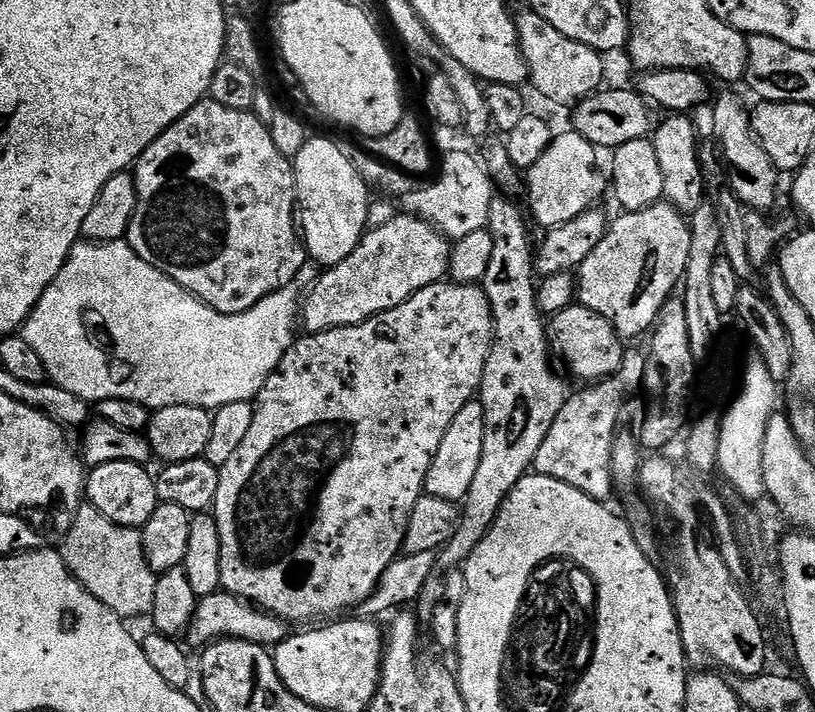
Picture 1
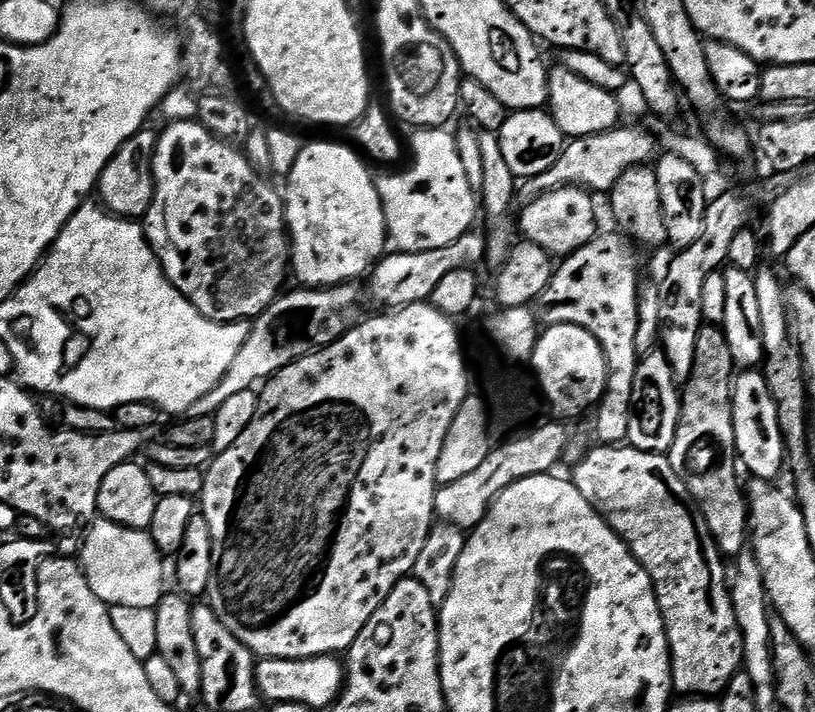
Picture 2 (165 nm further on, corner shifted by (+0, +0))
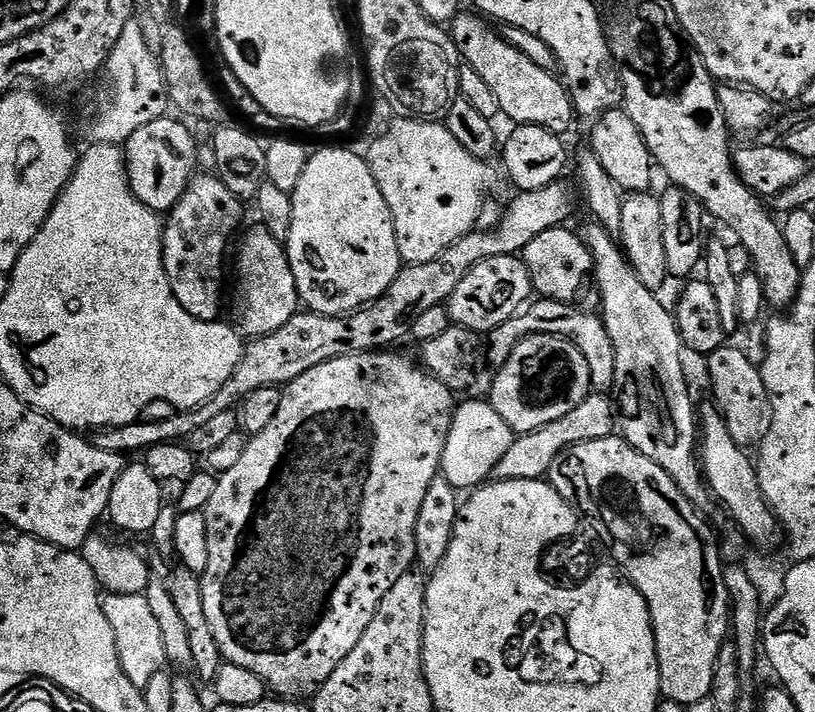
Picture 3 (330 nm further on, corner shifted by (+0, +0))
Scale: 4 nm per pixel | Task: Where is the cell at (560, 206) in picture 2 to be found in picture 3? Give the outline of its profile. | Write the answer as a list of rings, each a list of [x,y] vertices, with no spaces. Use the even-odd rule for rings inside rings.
[[[561,226],[538,234],[530,246],[522,253],[524,265],[532,279],[532,291],[545,300],[557,300],[560,304],[588,306],[594,300],[594,265],[592,252],[585,244],[579,231],[571,232],[571,227]]]

